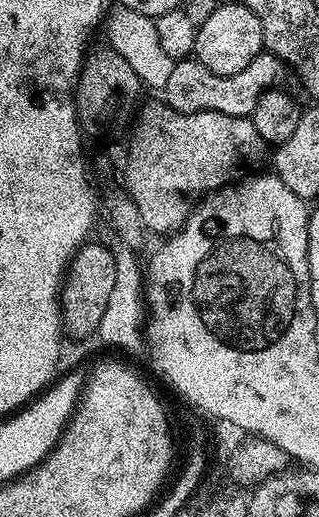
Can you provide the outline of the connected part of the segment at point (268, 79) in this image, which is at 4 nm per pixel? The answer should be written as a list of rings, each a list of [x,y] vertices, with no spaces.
[[[267,50],[259,52],[254,62],[246,66],[246,70],[229,76],[219,76],[206,70],[206,66],[202,66],[195,58],[177,60],[162,89],[162,99],[176,112],[221,112],[231,116],[251,117],[254,106],[258,106],[258,98],[285,83],[284,72],[286,73],[286,65]]]

